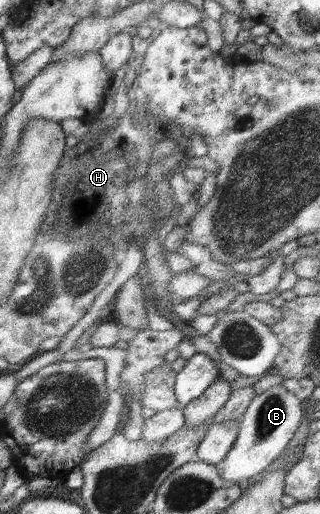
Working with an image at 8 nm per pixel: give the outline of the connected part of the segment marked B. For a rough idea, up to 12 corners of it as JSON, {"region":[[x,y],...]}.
{"region":[[282,384],[255,395],[217,465],[239,486],[284,456],[303,415]]}

